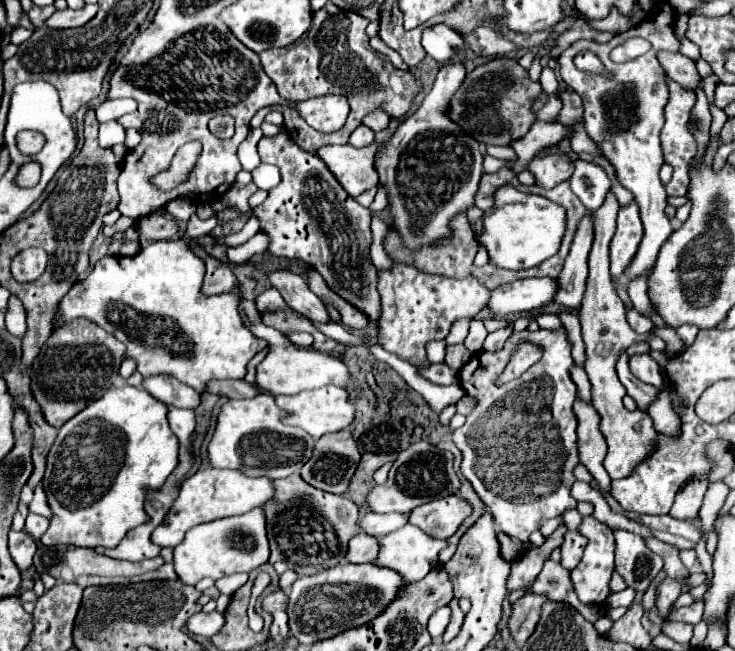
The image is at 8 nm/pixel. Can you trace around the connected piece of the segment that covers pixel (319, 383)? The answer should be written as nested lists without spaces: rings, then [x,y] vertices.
[[[244,299],[240,303],[240,311],[242,311],[242,321],[246,323],[246,327],[250,327],[250,331],[254,331],[254,335],[260,335],[262,339],[266,339],[268,345],[270,345],[268,357],[256,367],[256,383],[264,391],[268,391],[272,395],[296,395],[298,391],[318,389],[318,387],[324,387],[324,385],[338,385],[338,387],[354,389],[354,385],[348,379],[348,369],[346,369],[346,365],[342,363],[340,357],[334,357],[330,353],[320,353],[316,349],[302,349],[302,347],[292,345],[276,329],[266,327],[262,323],[254,301]]]

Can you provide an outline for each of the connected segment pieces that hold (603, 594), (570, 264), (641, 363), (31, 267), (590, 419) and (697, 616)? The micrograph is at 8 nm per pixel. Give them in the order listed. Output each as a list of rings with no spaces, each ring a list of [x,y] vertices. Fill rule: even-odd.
[[[594,517],[582,519],[582,533],[588,537],[588,545],[580,564],[570,572],[570,577],[582,603],[604,605],[606,597],[610,595],[610,577],[614,573],[614,535],[604,523],[596,521]]]
[[[586,211],[586,215],[578,221],[570,253],[566,257],[564,269],[560,273],[562,279],[562,291],[556,295],[556,303],[562,303],[564,309],[578,311],[586,287],[588,277],[588,253],[592,249],[594,241],[594,221],[592,211]]]
[[[634,355],[630,359],[630,371],[636,379],[640,379],[642,383],[648,383],[648,385],[662,387],[662,381],[666,381],[664,371],[660,371],[658,363],[650,355]]]
[[[26,249],[14,257],[12,275],[16,281],[26,283],[30,279],[36,279],[42,273],[42,267],[46,267],[46,251]]]
[[[584,401],[574,403],[574,413],[578,417],[578,445],[580,445],[580,461],[588,467],[588,471],[594,475],[600,493],[608,495],[610,493],[610,475],[606,473],[602,461],[606,457],[606,439],[598,429],[600,417],[598,411],[592,409],[592,405]]]
[[[694,601],[688,607],[680,607],[674,613],[668,615],[668,621],[682,621],[682,623],[690,623],[696,625],[702,621],[702,613],[704,613],[704,603],[702,601]]]

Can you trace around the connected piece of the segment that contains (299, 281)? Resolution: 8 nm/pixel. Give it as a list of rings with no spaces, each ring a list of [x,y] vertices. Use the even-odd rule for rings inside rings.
[[[286,269],[272,271],[268,277],[270,277],[270,285],[280,291],[284,301],[294,311],[298,311],[300,315],[306,315],[312,321],[322,321],[322,323],[330,321],[324,303],[310,291],[304,277]]]

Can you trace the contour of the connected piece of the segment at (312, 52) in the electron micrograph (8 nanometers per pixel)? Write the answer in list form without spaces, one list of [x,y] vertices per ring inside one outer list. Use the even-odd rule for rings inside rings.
[[[328,3],[324,9],[314,13],[312,25],[306,35],[298,41],[300,47],[284,47],[284,49],[266,49],[260,53],[264,71],[274,81],[282,99],[292,103],[320,97],[320,95],[344,95],[350,103],[350,115],[340,131],[334,131],[328,137],[292,137],[304,151],[318,151],[324,145],[344,145],[348,143],[350,133],[362,123],[364,115],[382,109],[390,117],[400,119],[410,111],[414,97],[422,89],[422,81],[418,81],[410,71],[396,69],[388,59],[380,59],[380,55],[370,47],[370,37],[366,35],[368,19],[342,11],[334,3]],[[346,63],[350,69],[346,75]]]

